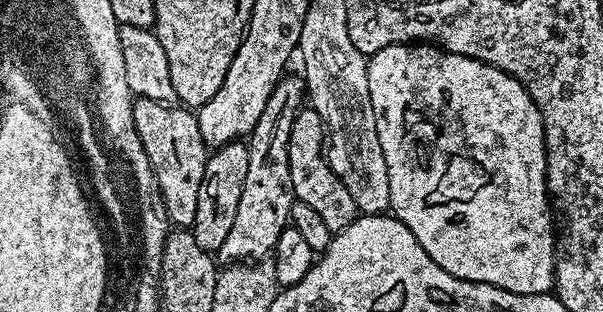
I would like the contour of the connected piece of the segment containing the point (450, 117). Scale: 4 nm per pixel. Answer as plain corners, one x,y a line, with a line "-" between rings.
400,44
381,48
370,55
367,63
369,76
369,96
373,100
373,112
377,120
377,136
385,156
389,176
390,213
400,218
407,233
411,234
429,252
429,256
445,272
470,282
493,284
518,294
545,294
555,284
555,235
557,227
553,221
553,211
547,196
547,149
543,135
543,121
537,104
529,92
515,78
510,78
504,70
493,68
476,58
451,54
434,44

